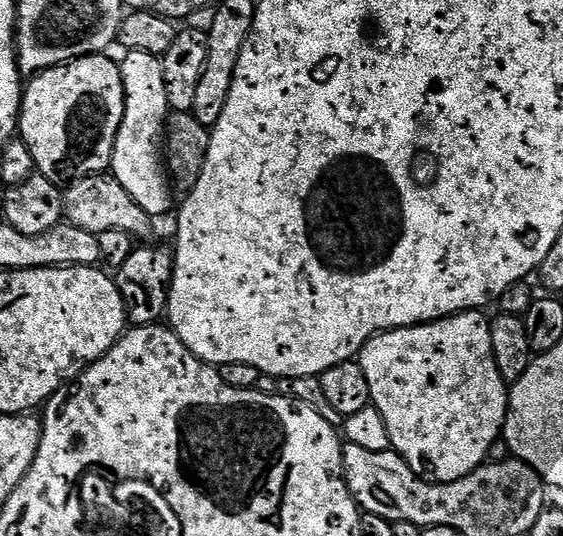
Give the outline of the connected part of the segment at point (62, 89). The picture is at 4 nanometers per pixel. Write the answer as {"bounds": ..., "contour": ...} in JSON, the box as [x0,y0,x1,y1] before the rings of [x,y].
{"bounds":[18,53,124,184],"contour":[[[107,53],[88,54],[61,66],[42,70],[27,83],[20,99],[18,134],[34,156],[36,170],[46,180],[57,184],[71,184],[77,178],[88,178],[92,174],[103,174],[111,167],[112,149],[118,136],[118,128],[124,115],[124,85],[119,65],[108,59]]]}

